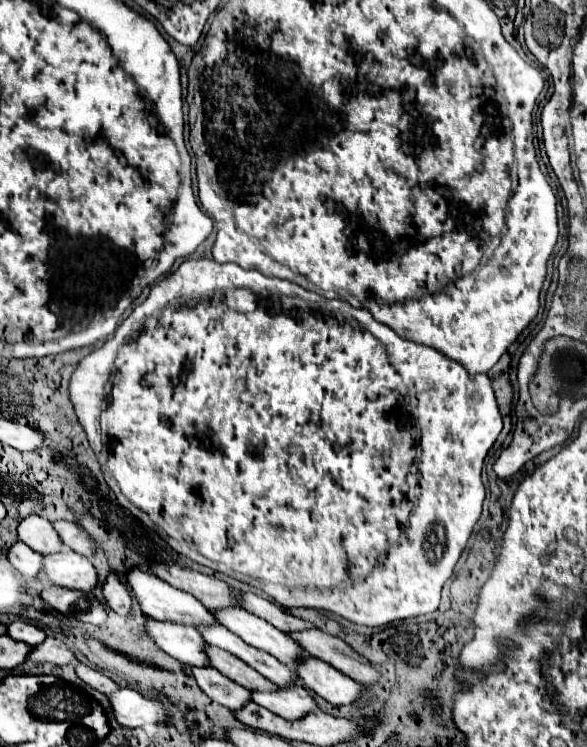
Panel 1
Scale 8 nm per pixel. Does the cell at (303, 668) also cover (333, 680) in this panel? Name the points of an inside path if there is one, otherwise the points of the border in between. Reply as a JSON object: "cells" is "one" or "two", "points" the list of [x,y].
{"cells":"one","points":[[318,674]]}

